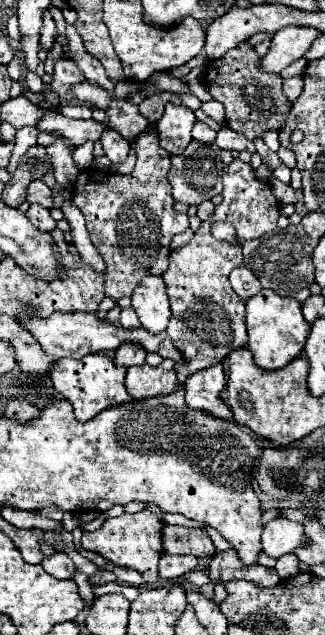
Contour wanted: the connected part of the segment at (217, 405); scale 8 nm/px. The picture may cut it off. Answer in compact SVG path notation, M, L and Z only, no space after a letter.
M222 364L210 366L208 370L194 372L186 380L186 404L190 408L206 410L212 416L228 420L232 418L232 412L220 398L224 386L226 386L226 378L224 378Z

